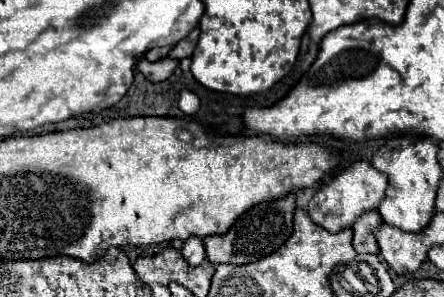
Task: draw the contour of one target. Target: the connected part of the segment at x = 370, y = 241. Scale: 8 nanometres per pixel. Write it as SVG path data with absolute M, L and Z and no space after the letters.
M378 210L362 214L354 224L354 248L358 252L370 252L370 254L378 254L378 242L374 236L374 230L382 224L382 216Z

